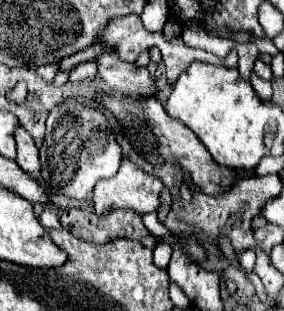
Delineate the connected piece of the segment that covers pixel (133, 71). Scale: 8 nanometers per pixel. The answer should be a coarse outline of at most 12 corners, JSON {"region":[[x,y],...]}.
{"region":[[99,56],[99,78],[113,92],[155,98],[147,66]]}

